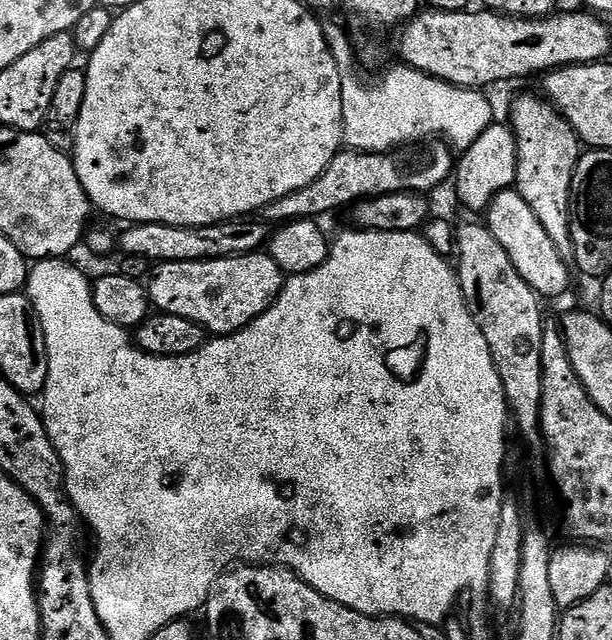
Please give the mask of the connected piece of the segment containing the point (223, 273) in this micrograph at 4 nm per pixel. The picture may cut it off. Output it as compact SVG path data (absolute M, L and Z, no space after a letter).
M254 253L231 255L228 259L162 263L152 272L147 290L150 304L158 312L187 317L214 336L230 335L255 321L255 317L272 305L286 278L285 272L269 254Z

